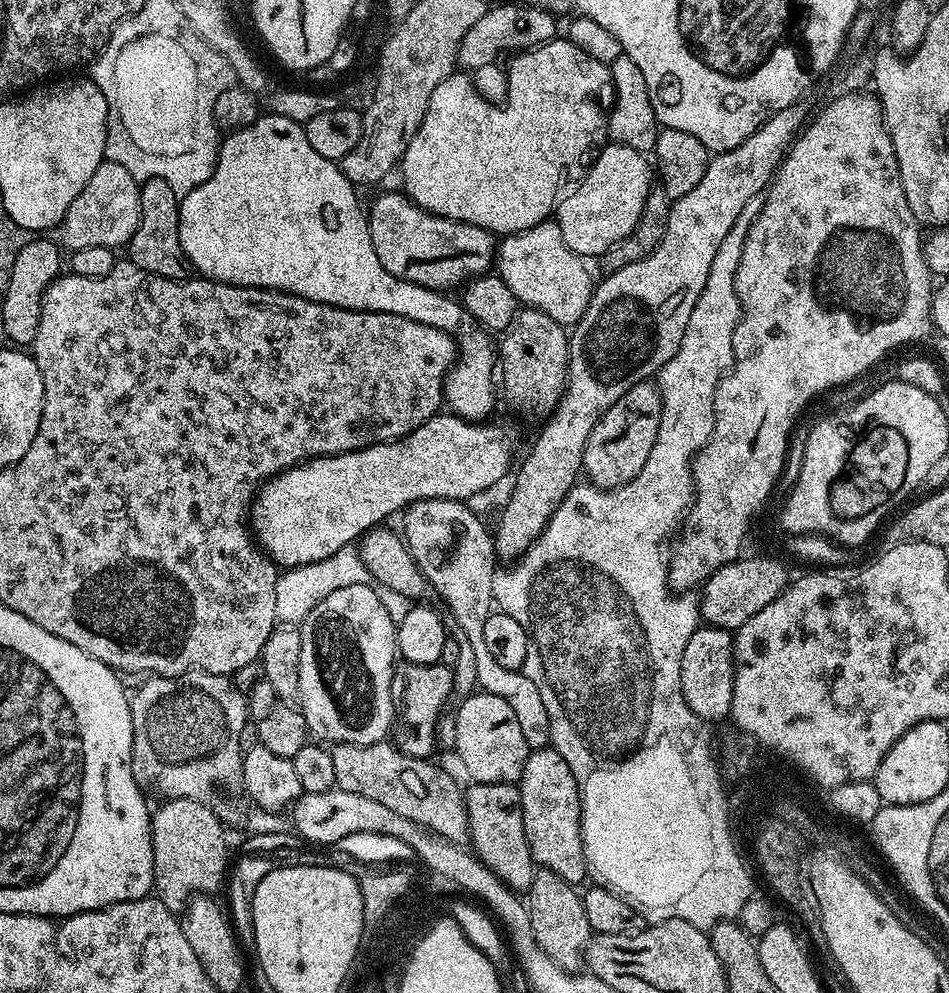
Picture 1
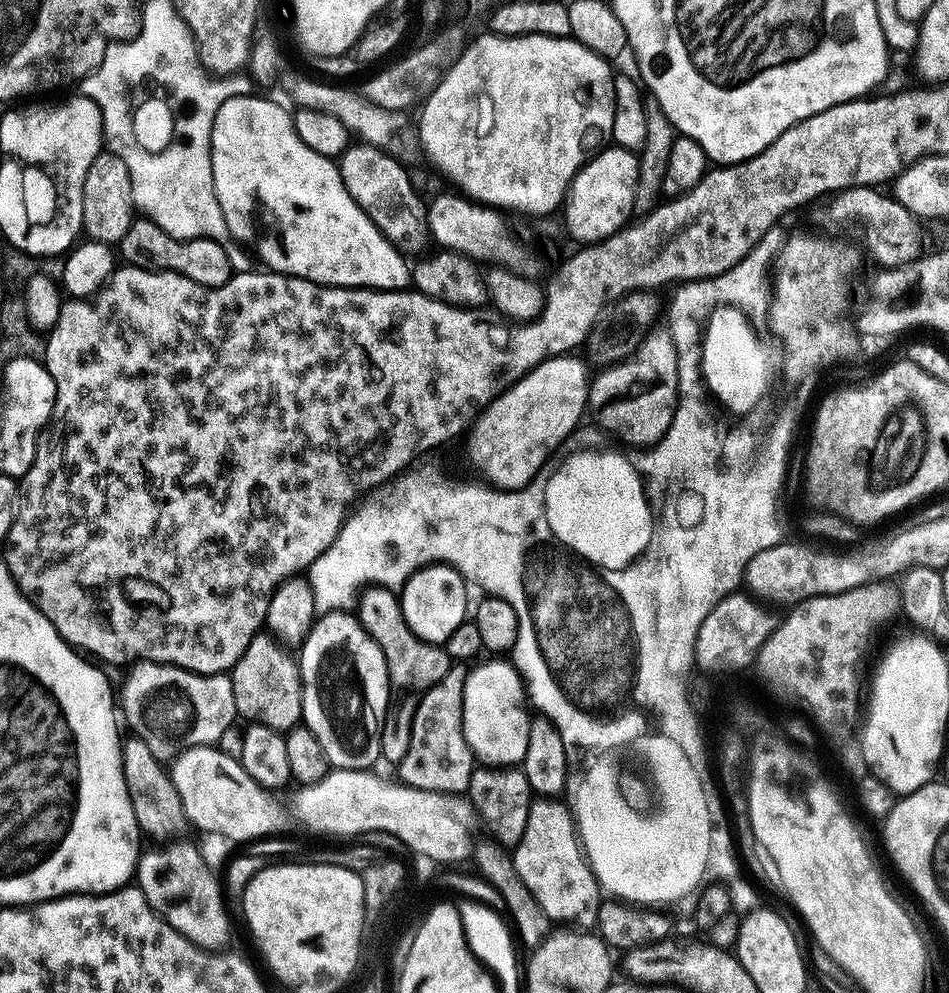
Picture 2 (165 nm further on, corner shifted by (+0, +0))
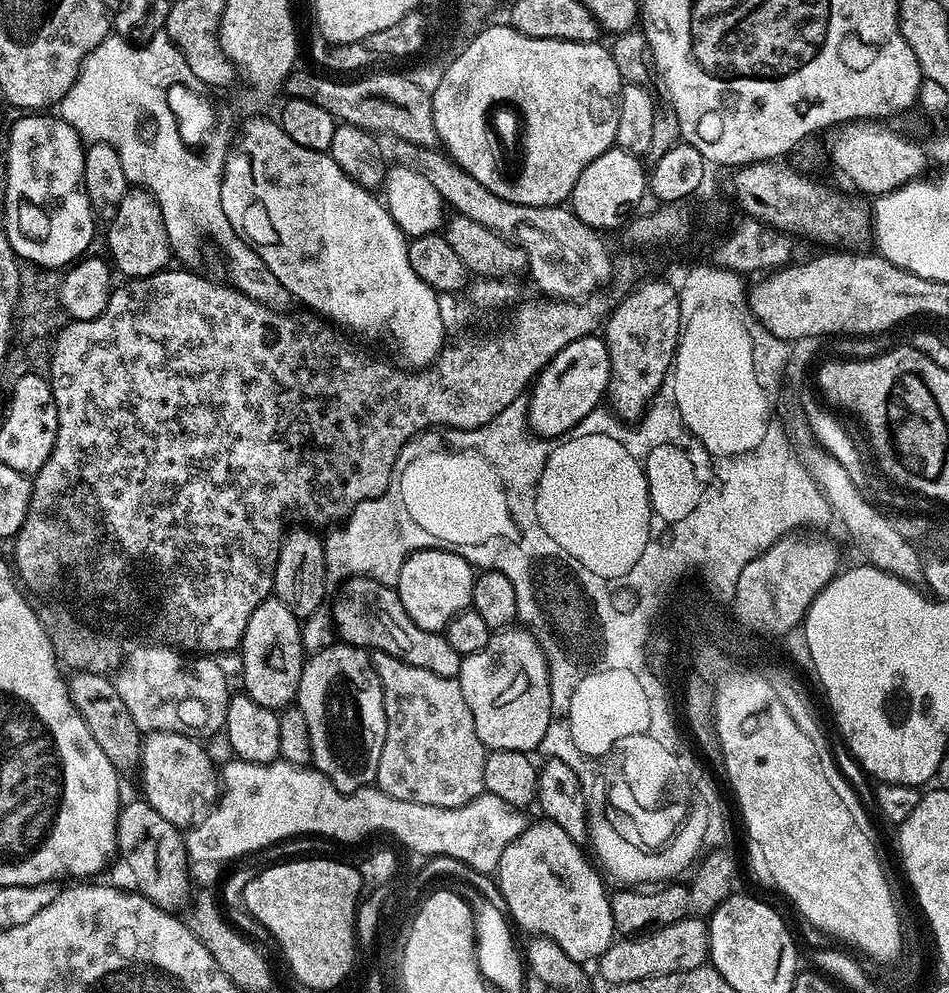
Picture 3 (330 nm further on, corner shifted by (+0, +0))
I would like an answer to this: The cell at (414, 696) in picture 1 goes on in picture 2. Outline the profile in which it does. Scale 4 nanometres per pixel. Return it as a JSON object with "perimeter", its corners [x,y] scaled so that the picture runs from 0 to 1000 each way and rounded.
{"perimeter":[[[389,590],[377,600],[377,623],[379,628],[398,647],[403,659],[407,663],[407,675],[409,676],[409,688],[414,694],[423,693],[426,697],[438,697],[446,699],[454,695],[474,676],[478,666],[470,659],[467,651],[454,649],[428,630],[428,622],[421,613],[421,605],[418,599],[409,592]]]}

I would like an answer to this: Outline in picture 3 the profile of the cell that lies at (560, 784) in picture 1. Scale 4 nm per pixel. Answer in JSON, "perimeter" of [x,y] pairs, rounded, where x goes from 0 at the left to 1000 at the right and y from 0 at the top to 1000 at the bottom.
{"perimeter":[[[569,824],[569,827],[557,829],[533,856],[529,856],[529,864],[525,875],[525,891],[532,905],[534,921],[545,936],[556,939],[561,943],[574,943],[580,945],[602,967],[616,969],[615,967],[631,968],[633,961],[647,950],[650,942],[649,930],[645,923],[645,907],[642,895],[636,895],[638,883],[624,875],[625,867],[615,863],[616,855],[592,836],[583,826]]]}

